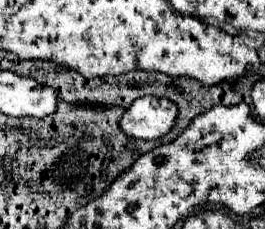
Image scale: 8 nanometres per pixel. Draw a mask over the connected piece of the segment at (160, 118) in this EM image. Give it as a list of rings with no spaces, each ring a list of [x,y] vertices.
[[[139,97],[121,117],[121,131],[133,139],[157,139],[165,135],[177,117],[177,105],[169,99]]]

